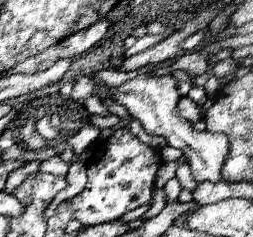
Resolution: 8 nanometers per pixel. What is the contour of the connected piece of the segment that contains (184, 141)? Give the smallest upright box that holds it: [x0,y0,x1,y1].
[109,73,229,183]

